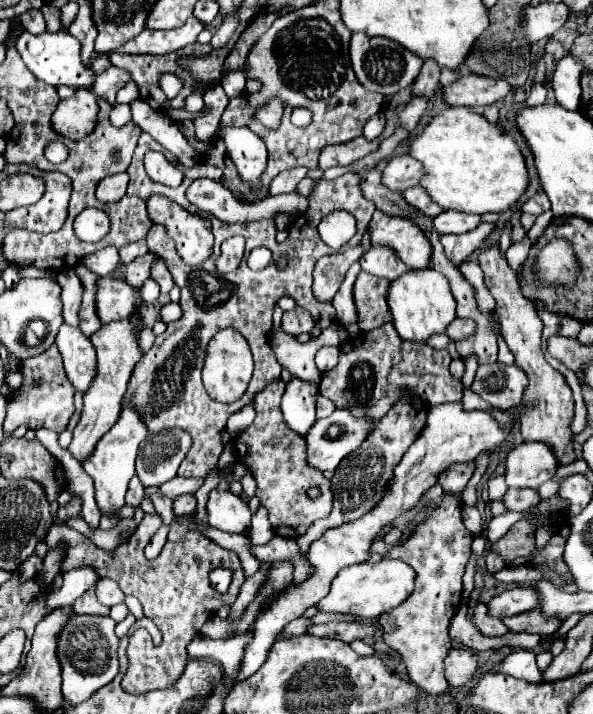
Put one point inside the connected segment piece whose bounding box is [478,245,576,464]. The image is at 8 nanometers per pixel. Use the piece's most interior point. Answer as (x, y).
(549, 422)

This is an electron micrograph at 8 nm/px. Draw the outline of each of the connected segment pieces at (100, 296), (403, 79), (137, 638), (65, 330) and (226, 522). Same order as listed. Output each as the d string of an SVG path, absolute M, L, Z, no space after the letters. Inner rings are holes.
M98 278L96 282L96 314L102 324L126 318L136 304L142 304L140 292L118 278Z
M352 34L350 62L352 62L352 68L354 68L360 84L366 90L380 92L380 94L396 94L398 90L412 84L422 66L422 58L418 54L406 50L398 42L392 42L388 38L368 38L366 34Z
M54 522L48 532L48 546L54 548L62 540L70 542L68 554L64 554L64 560L62 560L64 570L94 564L98 568L98 574L102 574L102 578L106 578L106 576L112 578L124 594L136 596L140 600L140 604L144 606L144 614L164 634L164 640L158 648L152 644L148 632L134 632L130 636L128 672L124 676L124 690L128 690L128 692L142 694L142 692L150 692L156 688L172 686L180 678L180 674L184 672L184 666L188 662L186 646L192 642L194 636L200 634L200 628L204 626L204 622L208 618L212 618L220 608L234 604L240 584L246 580L236 552L230 552L230 550L218 546L216 542L208 540L200 532L188 530L186 526L176 524L176 522L170 524L168 540L156 560L142 558L140 526L136 528L136 532L130 538L126 538L114 550L102 550L102 548L94 546L84 534L72 530L66 524ZM218 566L234 570L234 580L226 594L216 592L208 582L208 572Z
M64 322L56 336L56 346L64 358L68 380L76 390L86 392L96 372L96 352L90 338L84 338L76 326Z
M214 488L206 502L208 522L230 534L248 534L250 530L250 508L228 490Z

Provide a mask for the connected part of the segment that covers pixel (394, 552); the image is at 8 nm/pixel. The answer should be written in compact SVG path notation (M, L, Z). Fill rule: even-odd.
M444 496L442 504L434 508L424 522L414 526L414 530L406 540L396 544L384 556L384 558L398 558L408 566L412 566L416 572L416 586L414 592L400 606L378 616L378 624L382 628L382 640L390 650L400 654L402 662L406 664L410 680L430 694L442 694L448 688L448 682L444 678L444 656L448 652L448 624L462 600L462 576L464 576L464 566L470 558L472 538L474 538L472 532L468 532L462 522L462 502L456 496Z

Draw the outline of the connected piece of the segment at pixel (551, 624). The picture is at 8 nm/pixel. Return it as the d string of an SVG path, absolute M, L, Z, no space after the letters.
M528 610L510 618L502 620L504 626L510 632L530 632L538 636L552 636L562 622L556 622L556 618L544 618L540 610Z

